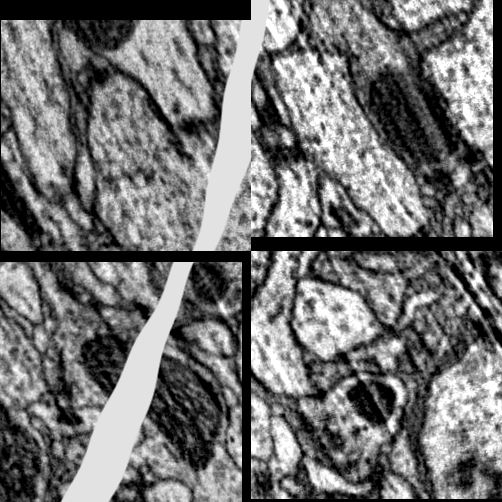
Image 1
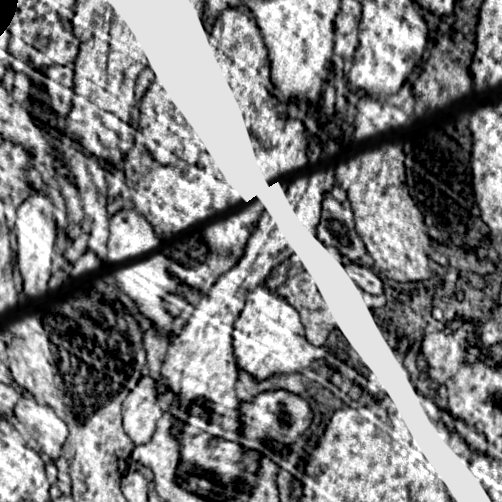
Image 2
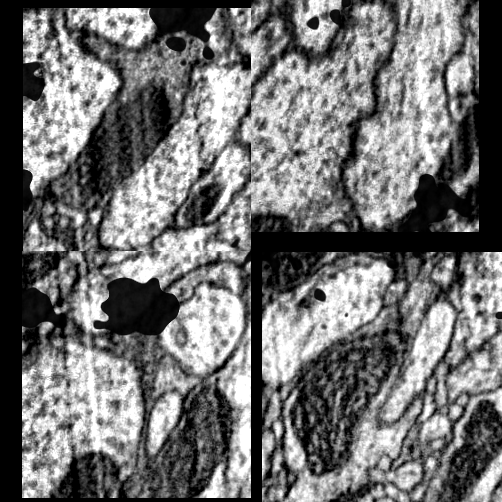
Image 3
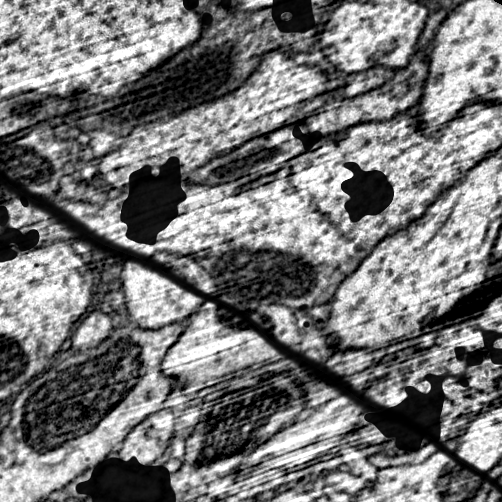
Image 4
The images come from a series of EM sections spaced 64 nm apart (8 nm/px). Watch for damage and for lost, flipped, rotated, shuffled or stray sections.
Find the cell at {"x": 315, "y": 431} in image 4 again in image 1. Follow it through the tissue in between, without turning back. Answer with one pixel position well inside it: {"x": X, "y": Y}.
{"x": 11, "y": 278}

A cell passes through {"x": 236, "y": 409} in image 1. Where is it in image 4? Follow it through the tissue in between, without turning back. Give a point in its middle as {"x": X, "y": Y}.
{"x": 145, "y": 442}

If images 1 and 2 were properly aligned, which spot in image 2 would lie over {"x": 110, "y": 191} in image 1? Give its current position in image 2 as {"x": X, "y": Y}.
{"x": 146, "y": 157}

